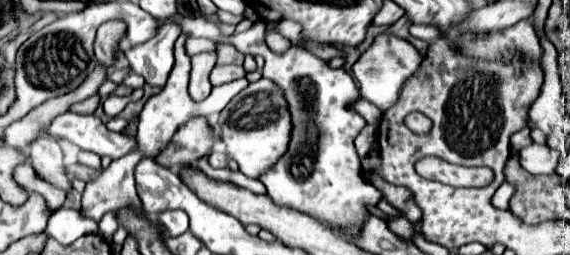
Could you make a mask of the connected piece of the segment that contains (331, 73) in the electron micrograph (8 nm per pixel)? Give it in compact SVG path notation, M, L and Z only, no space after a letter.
M262 20L256 22L250 30L242 32L242 34L232 34L228 38L228 42L234 44L240 52L260 54L264 58L266 64L262 68L262 76L274 80L284 90L284 96L290 106L290 114L292 114L292 122L294 122L290 150L282 156L282 162L278 162L278 166L274 166L274 170L270 170L270 174L262 174L262 178L260 178L262 184L266 186L267 195L278 206L287 206L292 210L310 214L312 218L318 218L318 222L326 224L332 232L344 230L346 234L360 234L366 218L372 216L370 208L378 206L378 202L382 200L382 192L364 178L360 156L354 148L356 134L366 126L366 120L352 108L352 102L360 98L354 78L344 68L340 68L340 70L330 68L328 62L320 60L304 46L292 46L284 54L274 54L264 44Z

